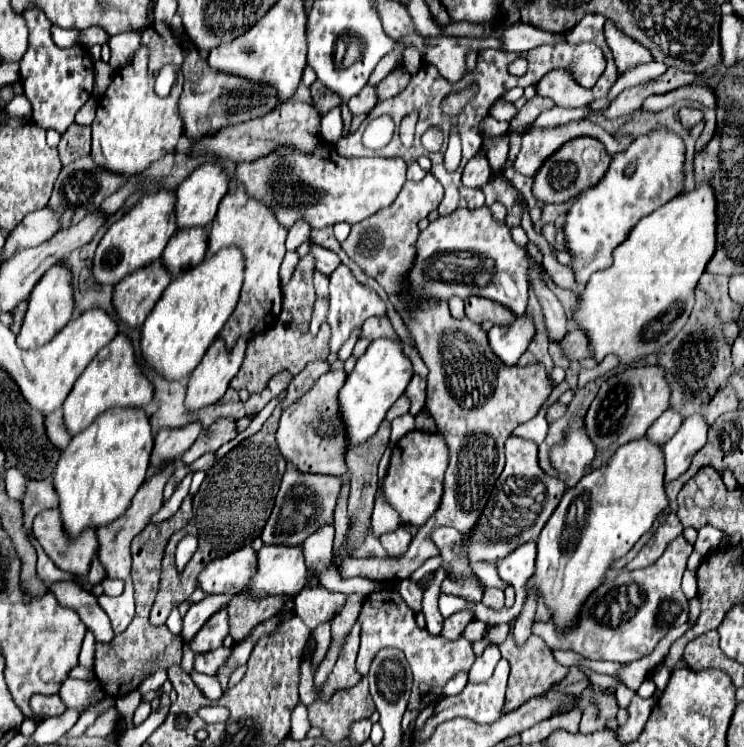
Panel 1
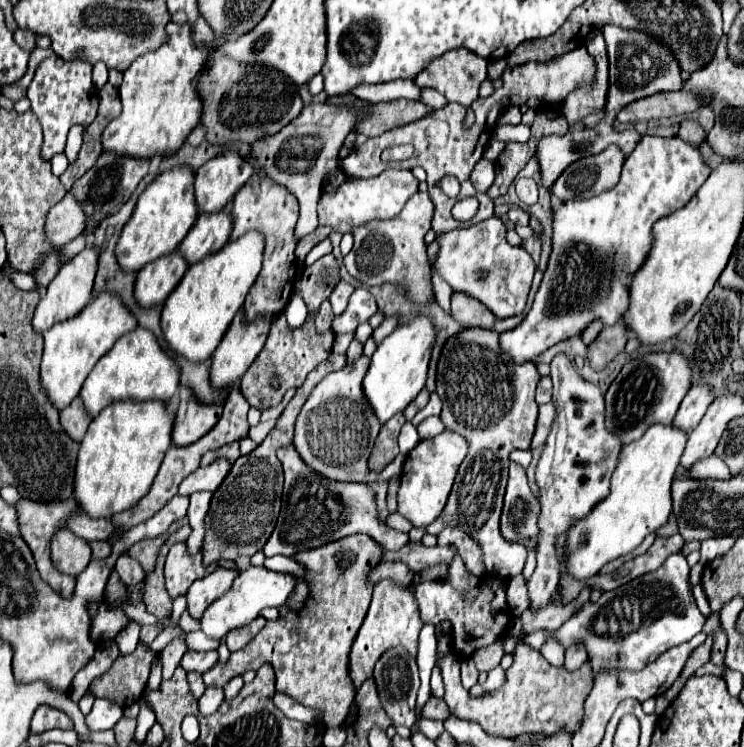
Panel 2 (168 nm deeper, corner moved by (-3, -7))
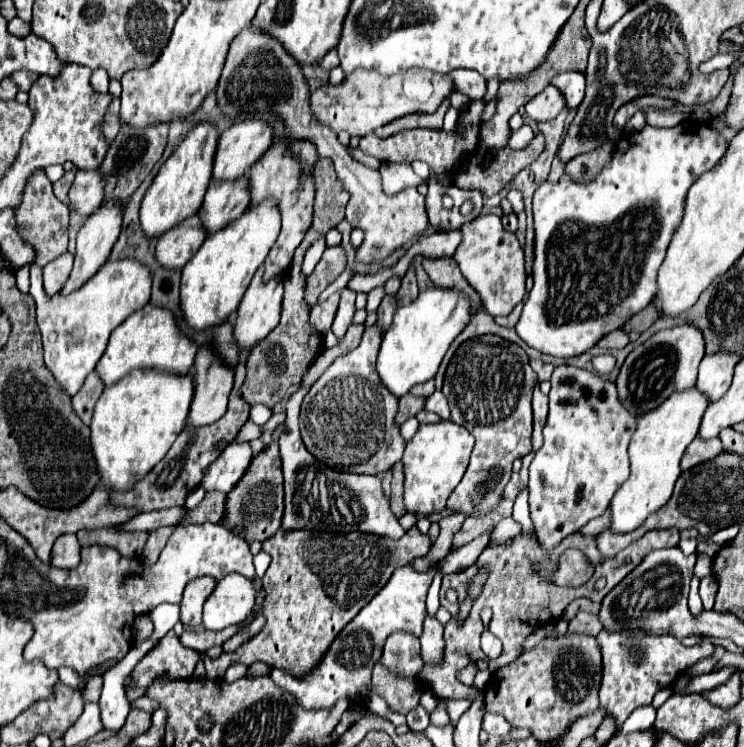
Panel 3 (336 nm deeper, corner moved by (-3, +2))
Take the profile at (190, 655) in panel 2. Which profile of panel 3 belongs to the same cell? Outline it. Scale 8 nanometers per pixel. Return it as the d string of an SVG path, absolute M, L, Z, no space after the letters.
M169 632L163 642L151 654L147 654L133 670L129 678L133 678L133 686L129 686L129 680L125 680L125 692L129 702L141 698L147 694L147 688L153 684L153 680L163 678L179 678L189 680L193 676L195 664L201 660L201 654L195 650L187 650L179 638Z

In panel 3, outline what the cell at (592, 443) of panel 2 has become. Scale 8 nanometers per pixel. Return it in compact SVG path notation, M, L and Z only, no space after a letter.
M575 366L555 368L549 418L543 428L545 440L529 468L531 520L539 542L547 550L609 508L613 494L629 476L627 446L635 426L637 420L621 404L613 382Z

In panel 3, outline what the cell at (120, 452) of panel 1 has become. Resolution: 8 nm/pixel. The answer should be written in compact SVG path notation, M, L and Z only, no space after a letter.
M131 370L125 378L115 382L113 386L107 386L95 406L93 422L91 422L91 446L95 450L97 470L101 476L101 482L107 488L113 490L129 490L139 482L151 468L167 454L179 432L187 424L189 406L195 392L195 380L191 374L171 374L163 370Z

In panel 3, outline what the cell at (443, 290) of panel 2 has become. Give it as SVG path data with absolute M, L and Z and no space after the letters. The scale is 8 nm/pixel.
M449 230L449 232L437 232L431 236L421 236L411 250L419 250L423 256L431 254L431 258L443 258L447 254L453 254L461 244L461 230Z

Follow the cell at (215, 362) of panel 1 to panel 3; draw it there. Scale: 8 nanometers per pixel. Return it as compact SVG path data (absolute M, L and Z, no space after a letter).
M263 266L251 280L235 322L235 340L239 348L253 348L259 340L263 340L281 318L281 302L283 302L283 280L273 278L263 282Z

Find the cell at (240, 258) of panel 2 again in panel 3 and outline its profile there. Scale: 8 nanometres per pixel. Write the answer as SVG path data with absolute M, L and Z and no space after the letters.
M265 198L263 202L247 208L247 212L243 212L235 222L207 236L199 252L183 268L181 276L181 310L191 328L205 330L217 326L239 308L253 274L265 262L279 230L279 202L275 198Z

